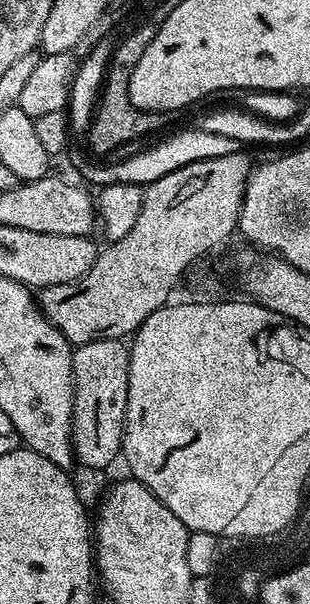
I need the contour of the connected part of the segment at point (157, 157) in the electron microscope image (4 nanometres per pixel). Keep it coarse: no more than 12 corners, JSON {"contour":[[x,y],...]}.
{"contour":[[189,127],[121,165],[84,161],[89,186],[150,182],[239,153],[234,139]]}

